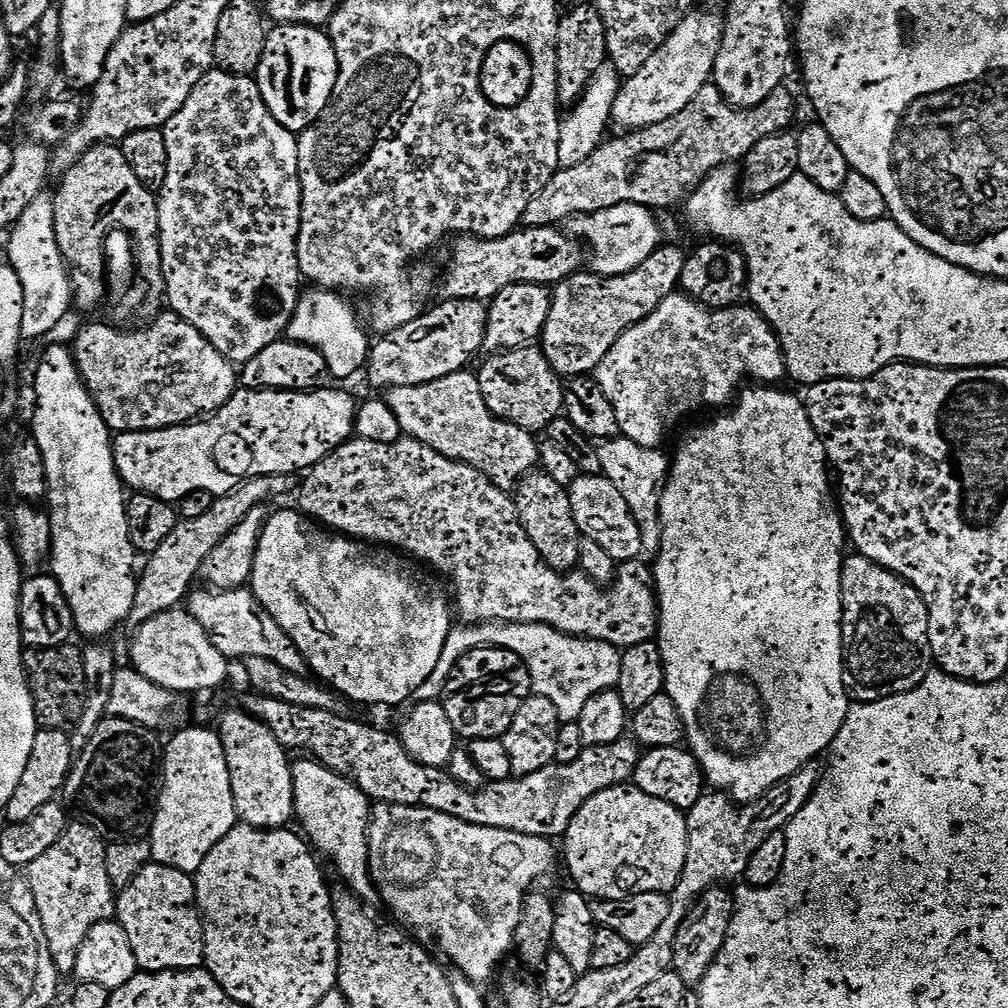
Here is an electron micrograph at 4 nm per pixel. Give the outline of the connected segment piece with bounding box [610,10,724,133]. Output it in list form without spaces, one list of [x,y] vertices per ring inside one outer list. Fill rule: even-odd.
[[[693,10],[688,13],[670,38],[642,67],[621,83],[620,93],[612,107],[610,117],[613,125],[617,124],[625,133],[639,128],[648,128],[655,123],[673,118],[685,109],[698,90],[710,82],[712,67],[718,58],[720,35],[724,32],[724,21],[718,15]]]

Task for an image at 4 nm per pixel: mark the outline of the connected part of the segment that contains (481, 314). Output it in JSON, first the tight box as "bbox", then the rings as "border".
{"bbox":[364,299,488,390],"border":[[[441,299],[441,304],[421,313],[418,319],[379,337],[372,346],[364,368],[370,385],[387,390],[424,385],[467,369],[468,359],[480,352],[487,328],[488,309],[482,300]]]}

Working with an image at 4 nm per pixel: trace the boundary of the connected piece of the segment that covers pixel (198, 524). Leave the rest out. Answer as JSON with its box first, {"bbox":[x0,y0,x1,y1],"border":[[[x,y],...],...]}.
{"bbox":[126,476,284,626],"border":[[[253,476],[237,484],[233,492],[219,497],[201,517],[193,520],[181,519],[176,528],[147,557],[148,565],[145,566],[144,573],[139,573],[137,594],[126,619],[127,623],[139,626],[150,618],[177,607],[189,595],[193,587],[192,579],[197,579],[200,566],[207,555],[226,538],[228,532],[234,530],[248,511],[263,505],[267,496],[280,498],[280,488],[284,488],[284,480],[276,480],[273,476]]]}

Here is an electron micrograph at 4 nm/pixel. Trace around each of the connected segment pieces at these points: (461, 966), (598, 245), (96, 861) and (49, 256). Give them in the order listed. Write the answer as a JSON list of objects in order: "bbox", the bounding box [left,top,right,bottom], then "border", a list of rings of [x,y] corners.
[{"bbox":[366,803,558,982],"border":[[[377,803],[368,817],[366,839],[368,875],[385,906],[401,920],[401,925],[409,924],[404,926],[413,933],[433,936],[437,946],[456,963],[455,971],[473,982],[490,979],[492,967],[507,952],[509,955],[524,896],[535,880],[542,879],[555,866],[556,860],[558,864],[558,852],[552,849],[551,839],[478,826],[414,804]]]},{"bbox":[568,203,662,276],"border":[[[634,203],[618,204],[602,211],[582,214],[573,217],[569,224],[568,230],[573,237],[583,238],[586,244],[588,242],[592,250],[592,256],[590,252],[591,271],[600,276],[621,276],[624,273],[633,272],[646,258],[656,252],[662,242],[659,226],[656,224],[655,213],[645,206]]]},{"bbox":[26,823,114,974],"border":[[[69,823],[62,838],[46,854],[26,865],[26,879],[41,919],[43,939],[50,945],[52,961],[60,974],[75,971],[76,951],[89,929],[114,916],[114,885],[106,874],[106,844],[100,840],[101,833],[88,824]]]},{"bbox":[6,194,72,341],"border":[[[48,194],[34,198],[34,202],[27,206],[26,212],[10,229],[12,237],[8,240],[6,260],[22,281],[22,286],[18,289],[19,295],[24,295],[24,304],[19,305],[22,314],[20,335],[25,341],[46,337],[57,325],[58,318],[66,314],[72,304],[68,265],[56,245],[52,201],[53,197]]]}]

